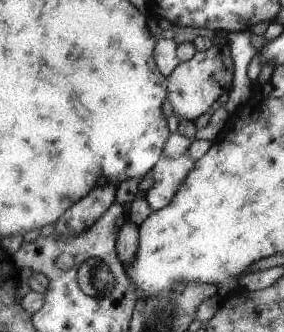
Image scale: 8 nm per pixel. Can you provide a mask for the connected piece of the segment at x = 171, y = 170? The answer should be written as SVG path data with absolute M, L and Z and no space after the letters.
M186 152L175 159L159 156L155 165L147 173L147 177L152 178L154 183L149 190L144 192L144 199L151 211L157 211L171 201L177 186L180 185L181 180L184 181L184 177L192 168L193 162Z

